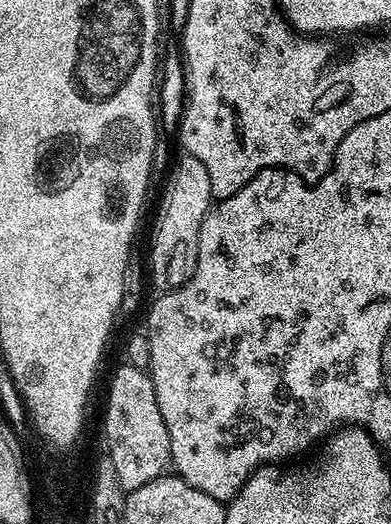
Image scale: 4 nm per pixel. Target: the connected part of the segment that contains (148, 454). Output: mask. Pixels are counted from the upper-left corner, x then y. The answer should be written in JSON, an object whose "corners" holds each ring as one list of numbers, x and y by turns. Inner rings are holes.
{"corners":[[122,364,110,378,105,453,116,467,116,477,127,492,144,488,144,484,163,477,171,465,168,428,164,428,164,416,160,416,160,404,156,404,154,385,146,370]]}

